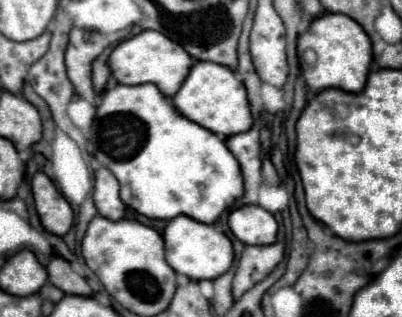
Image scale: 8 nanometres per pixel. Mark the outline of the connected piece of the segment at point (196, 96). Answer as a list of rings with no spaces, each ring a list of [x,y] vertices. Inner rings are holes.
[[[196,62],[190,68],[180,90],[172,96],[172,104],[184,118],[200,124],[202,128],[214,132],[216,136],[228,138],[232,134],[246,132],[252,126],[244,84],[236,78],[232,70],[216,62]]]

